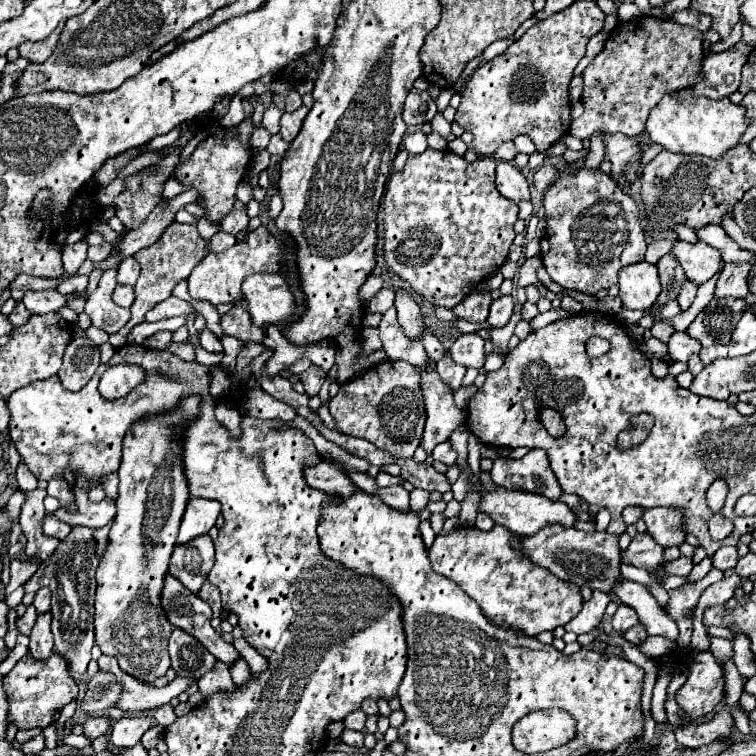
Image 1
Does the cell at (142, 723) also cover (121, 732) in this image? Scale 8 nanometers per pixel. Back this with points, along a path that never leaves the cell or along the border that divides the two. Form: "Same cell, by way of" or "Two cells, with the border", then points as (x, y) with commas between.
Same cell, by way of (120, 727)

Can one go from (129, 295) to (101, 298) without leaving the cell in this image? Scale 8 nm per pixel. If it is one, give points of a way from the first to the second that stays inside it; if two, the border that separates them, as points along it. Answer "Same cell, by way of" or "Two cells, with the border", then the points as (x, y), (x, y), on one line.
Two cells, with the border (118, 283), (117, 287), (115, 288), (115, 290), (113, 290), (112, 293), (113, 302), (115, 302), (115, 304), (118, 304), (120, 307), (129, 308)

